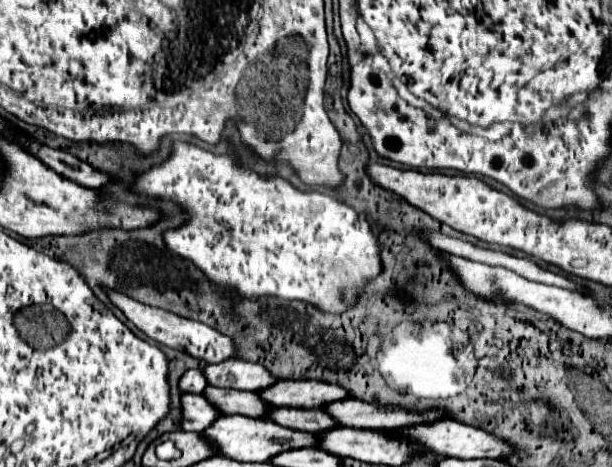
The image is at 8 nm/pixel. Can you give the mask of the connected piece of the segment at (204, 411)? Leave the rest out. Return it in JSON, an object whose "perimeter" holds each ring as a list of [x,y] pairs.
{"perimeter":[[[185,393],[181,397],[181,423],[179,425],[183,431],[201,433],[217,417],[219,417],[219,411],[205,399],[205,395]]]}

